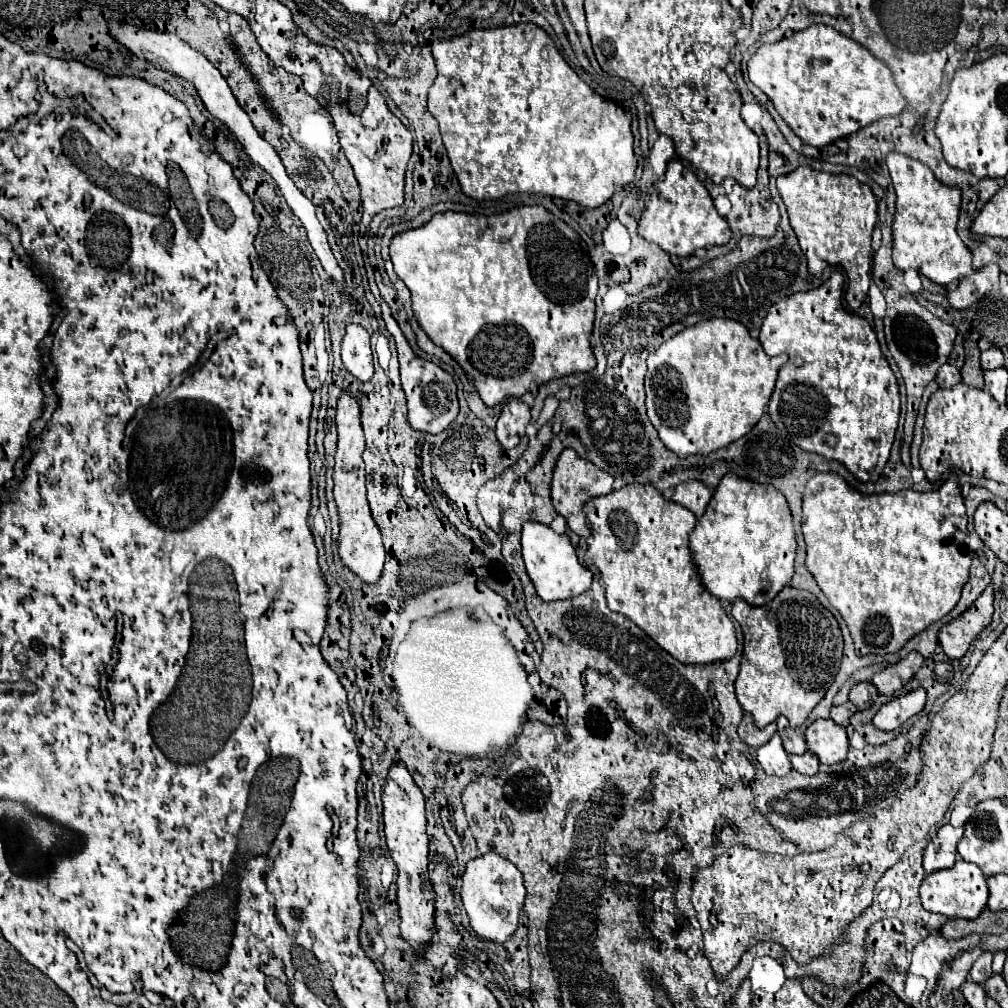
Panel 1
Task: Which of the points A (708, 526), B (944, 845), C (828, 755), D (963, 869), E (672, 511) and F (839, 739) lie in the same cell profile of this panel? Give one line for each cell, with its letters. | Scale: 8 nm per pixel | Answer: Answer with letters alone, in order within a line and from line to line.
A
B
C F
D
E

